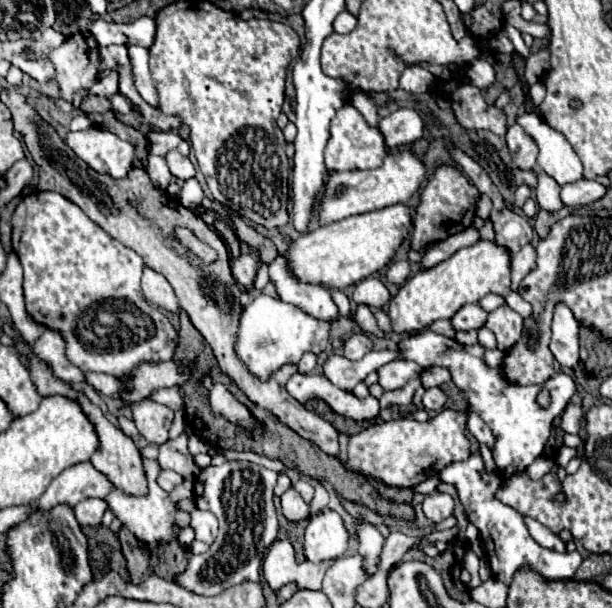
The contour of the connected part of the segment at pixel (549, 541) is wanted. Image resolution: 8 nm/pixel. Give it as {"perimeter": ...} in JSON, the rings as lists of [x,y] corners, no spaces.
{"perimeter":[[[526,518],[526,526],[528,526],[528,530],[530,530],[530,536],[532,536],[540,546],[546,546],[546,548],[556,550],[556,552],[566,552],[566,544],[560,540],[560,536],[556,536],[550,528],[546,528],[544,524],[540,524],[538,520]]]}

